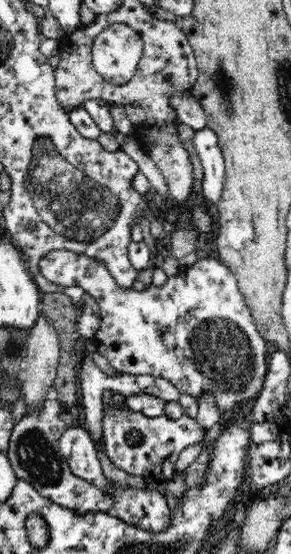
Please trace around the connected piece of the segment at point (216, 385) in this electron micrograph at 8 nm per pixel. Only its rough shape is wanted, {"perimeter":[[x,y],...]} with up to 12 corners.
{"perimeter":[[55,250],[49,283],[100,306],[94,350],[238,413],[266,340],[216,258],[119,288]]}

